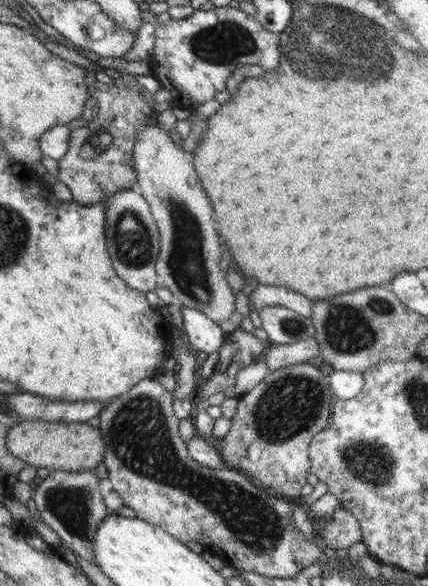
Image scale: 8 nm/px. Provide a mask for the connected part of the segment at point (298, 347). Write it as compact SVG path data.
M307 337L285 344L270 344L266 347L262 360L267 364L269 371L276 371L294 363L314 363L321 355L316 338Z

